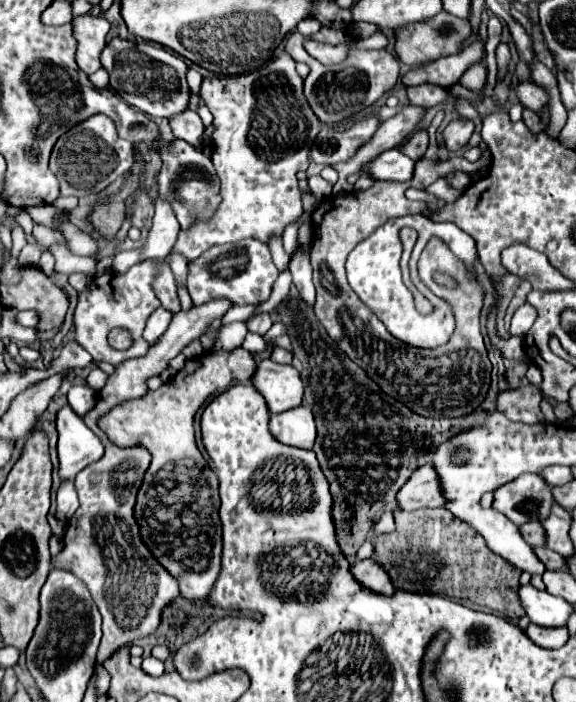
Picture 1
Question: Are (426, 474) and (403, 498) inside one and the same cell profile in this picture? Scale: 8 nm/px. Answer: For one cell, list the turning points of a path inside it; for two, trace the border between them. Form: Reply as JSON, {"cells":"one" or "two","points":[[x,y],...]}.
{"cells":"one","points":[[413,485]]}

